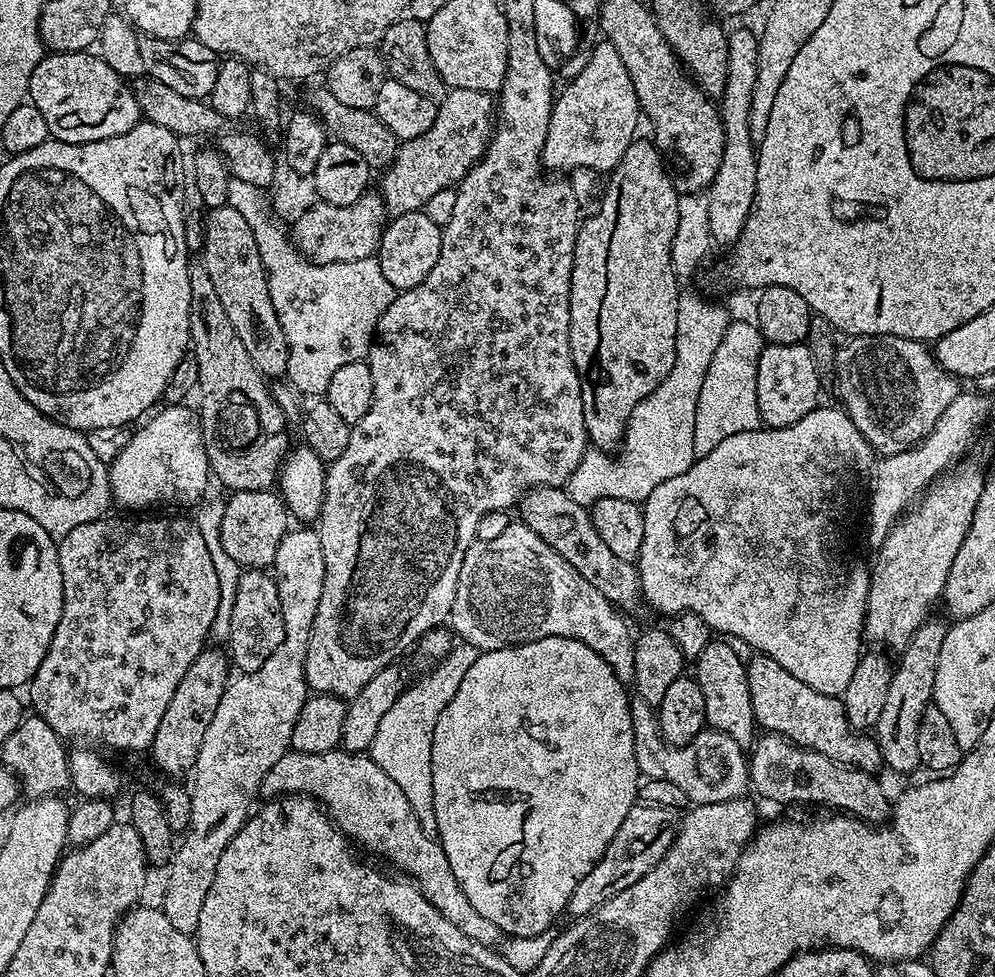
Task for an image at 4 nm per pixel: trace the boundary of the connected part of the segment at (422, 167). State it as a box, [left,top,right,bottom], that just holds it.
[378,88,494,217]

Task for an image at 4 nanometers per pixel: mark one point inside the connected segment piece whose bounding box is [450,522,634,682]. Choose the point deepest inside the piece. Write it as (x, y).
(514, 589)

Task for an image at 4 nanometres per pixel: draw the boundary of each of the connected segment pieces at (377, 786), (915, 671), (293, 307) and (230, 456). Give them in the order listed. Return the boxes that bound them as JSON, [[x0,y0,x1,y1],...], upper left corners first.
[[259,750,502,948],[874,623,945,772],[268,255,394,398],[188,263,290,492]]

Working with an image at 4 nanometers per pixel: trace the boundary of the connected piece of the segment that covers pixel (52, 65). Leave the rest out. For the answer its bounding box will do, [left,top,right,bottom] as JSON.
[27,51,142,144]

